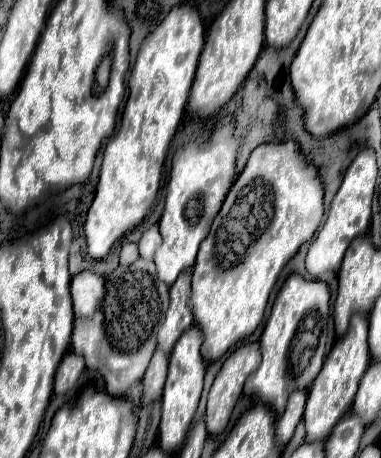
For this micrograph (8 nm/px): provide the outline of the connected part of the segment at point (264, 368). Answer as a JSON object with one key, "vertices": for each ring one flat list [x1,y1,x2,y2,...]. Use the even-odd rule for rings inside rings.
{"vertices":[[290,274,284,286,280,288,272,314,266,322,266,328,260,338,260,350,262,350,262,364,260,368,246,380,244,392,246,394,256,394,268,408,274,410,276,416,280,416,286,408,286,400,290,396,288,388,288,348,294,338,294,332,298,330,300,320,310,314,310,320,316,320,318,324,328,320,330,316,330,290,324,282,318,280,304,280,300,274]]}

